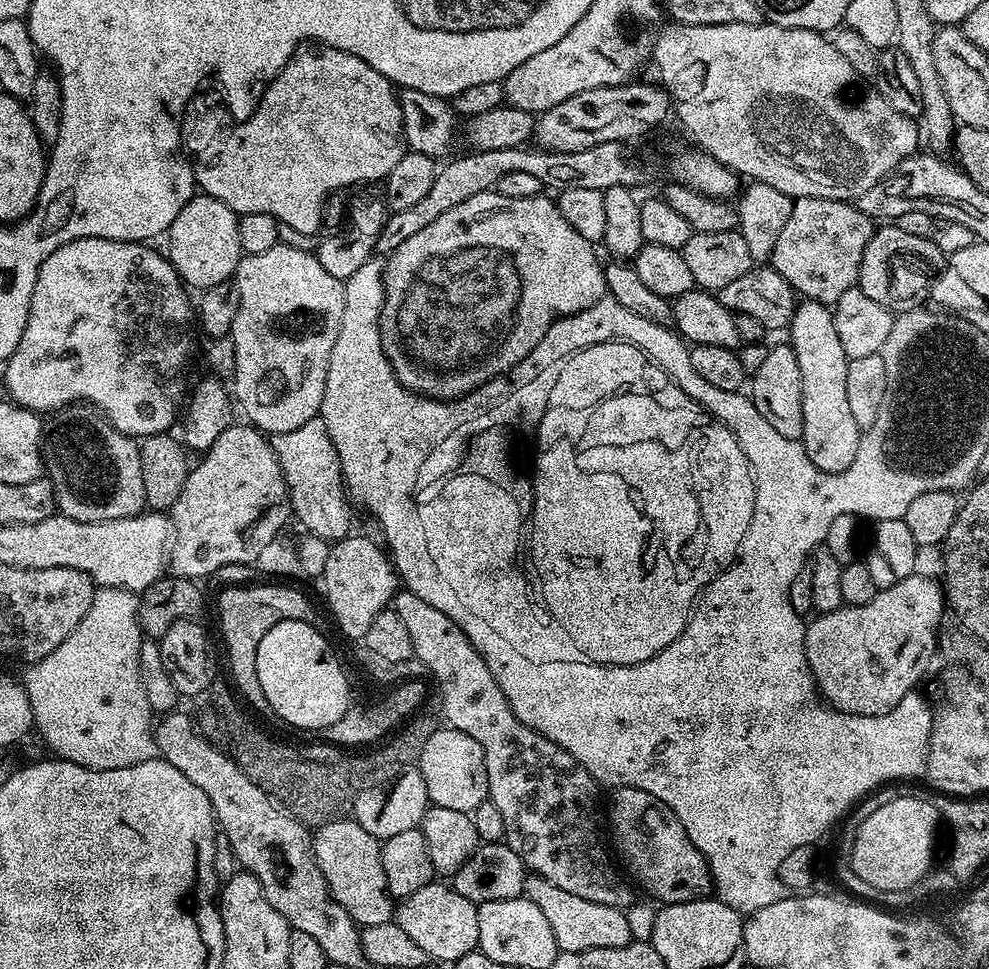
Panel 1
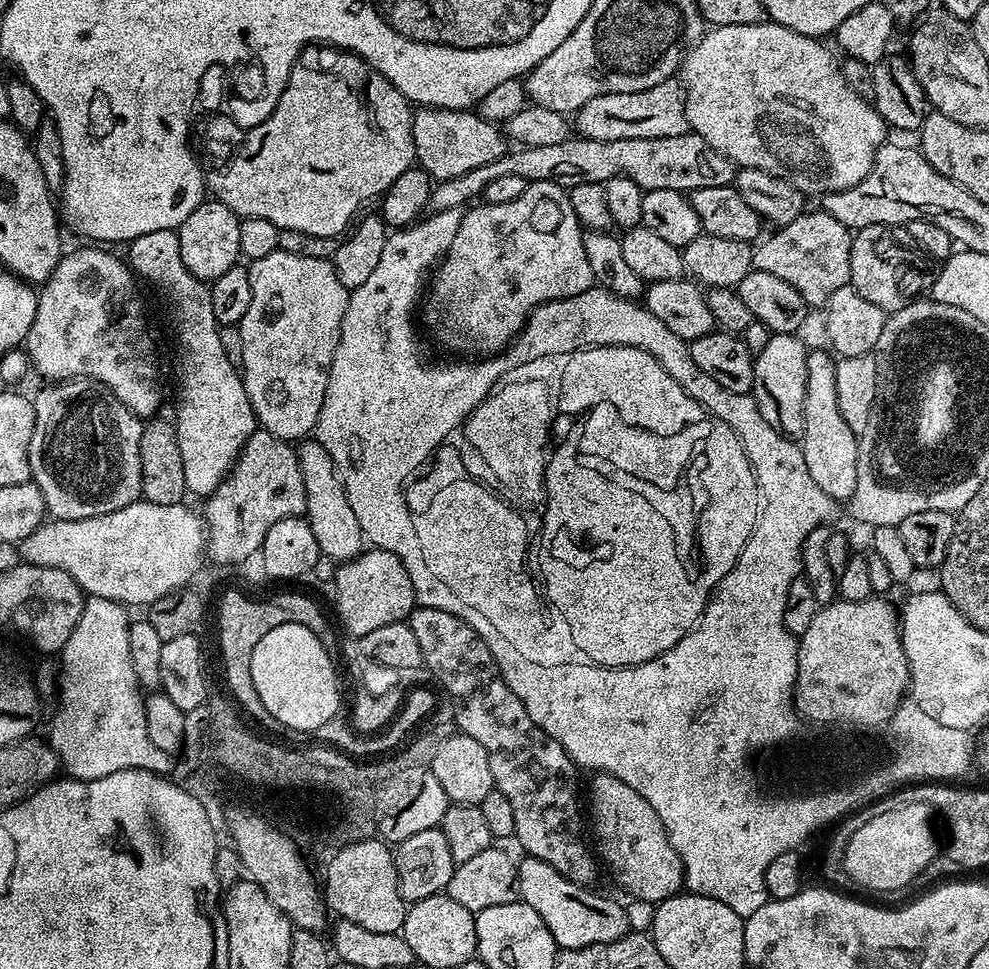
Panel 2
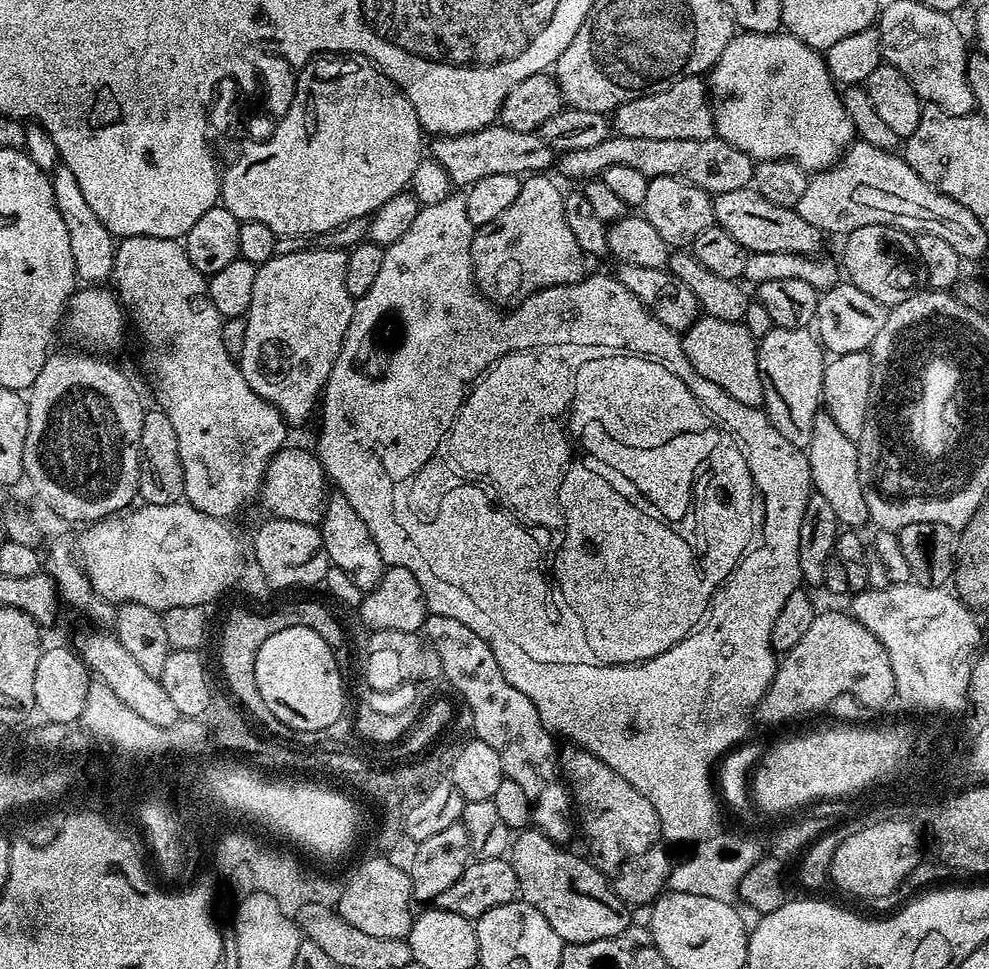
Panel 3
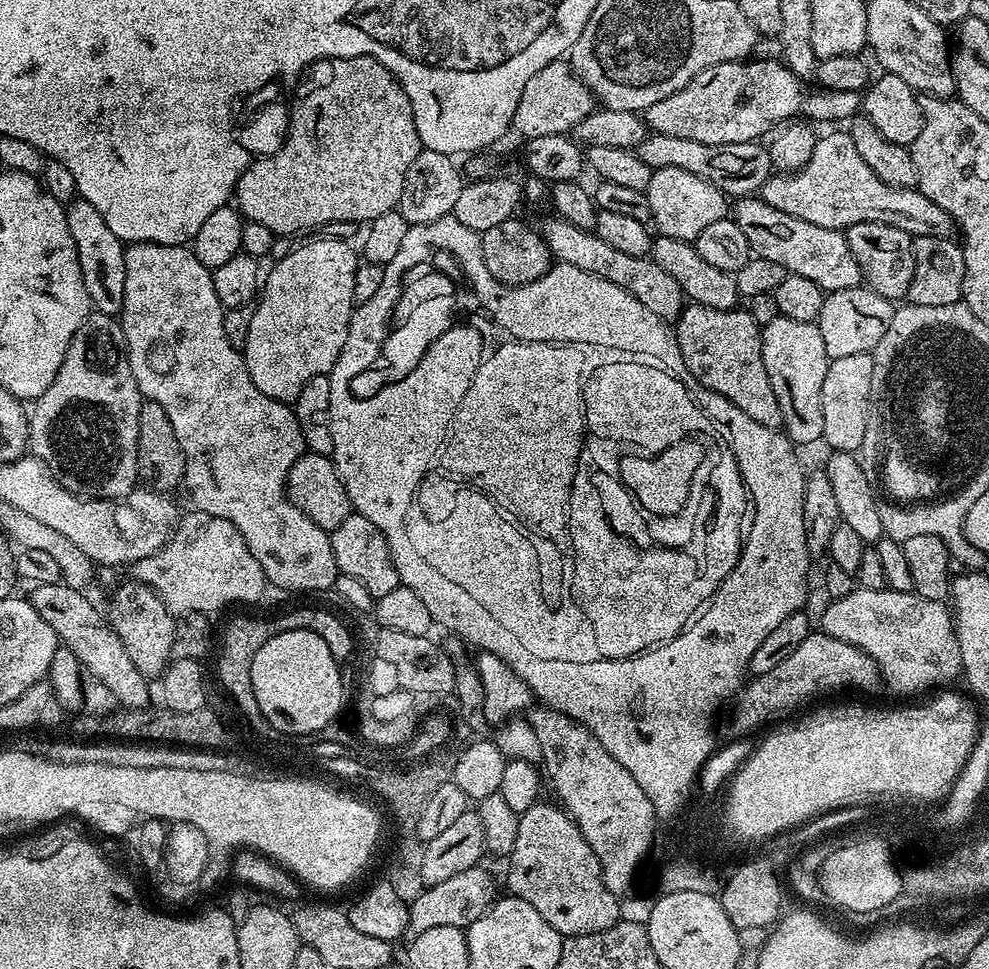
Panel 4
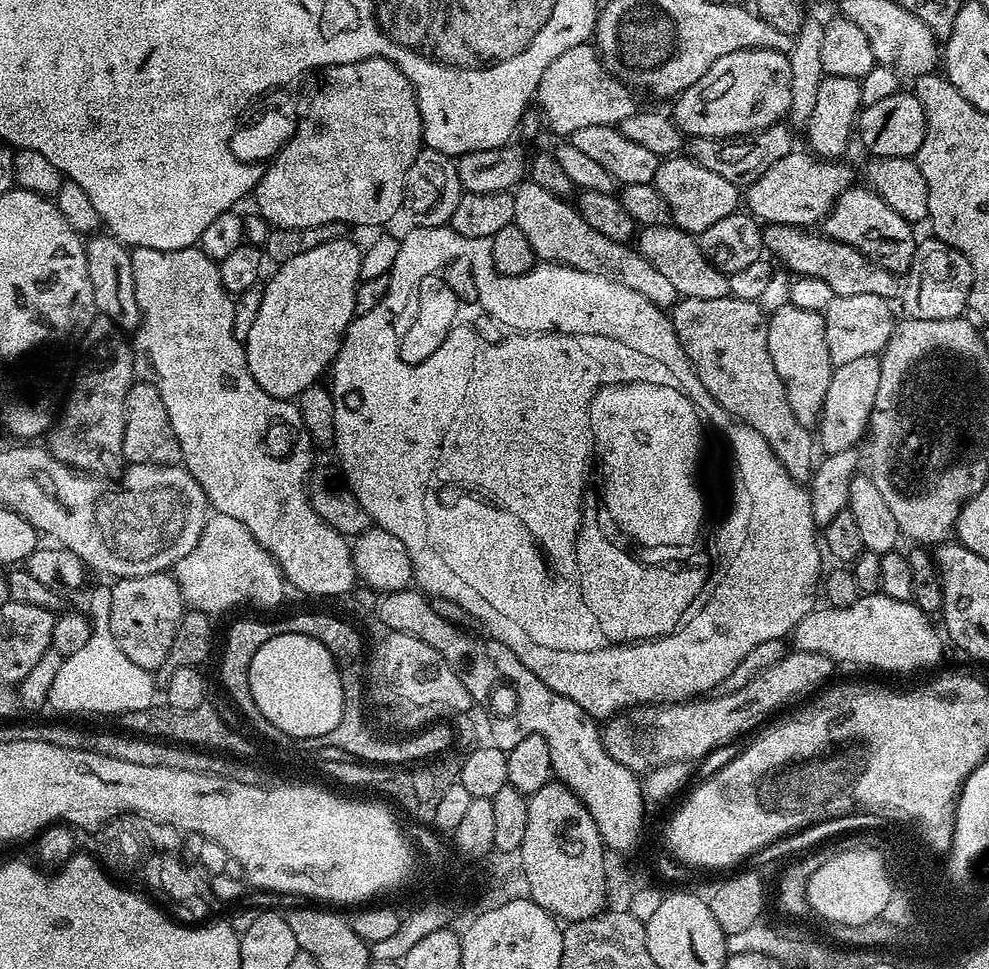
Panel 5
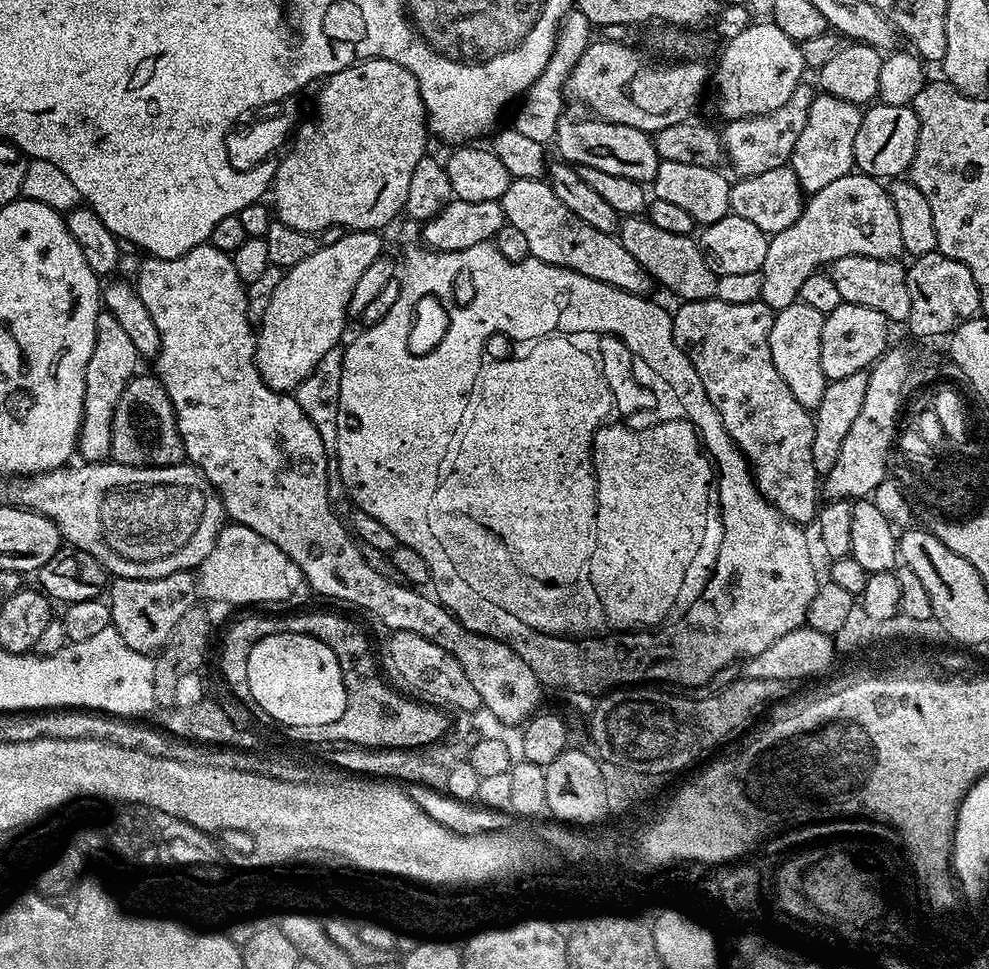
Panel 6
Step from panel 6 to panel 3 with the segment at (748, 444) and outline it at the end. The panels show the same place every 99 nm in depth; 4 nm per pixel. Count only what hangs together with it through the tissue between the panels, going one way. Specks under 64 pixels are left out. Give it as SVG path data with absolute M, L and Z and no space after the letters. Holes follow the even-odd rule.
M701 315L682 333L680 341L686 358L690 358L690 366L694 366L702 378L722 386L730 398L738 398L738 402L746 402L746 406L763 405L762 374L758 370L756 353L758 340L746 330L743 322L722 322L722 318Z

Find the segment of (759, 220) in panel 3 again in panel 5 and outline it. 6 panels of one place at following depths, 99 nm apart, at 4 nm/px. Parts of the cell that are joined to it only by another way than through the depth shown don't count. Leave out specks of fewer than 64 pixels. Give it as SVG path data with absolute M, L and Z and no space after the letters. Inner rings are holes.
M769 224L763 229L764 246L781 260L783 267L796 276L822 278L830 286L833 296L850 294L878 294L892 298L898 292L897 273L878 266L866 258L854 246L846 246L837 240L831 240L816 230L805 230L794 224Z

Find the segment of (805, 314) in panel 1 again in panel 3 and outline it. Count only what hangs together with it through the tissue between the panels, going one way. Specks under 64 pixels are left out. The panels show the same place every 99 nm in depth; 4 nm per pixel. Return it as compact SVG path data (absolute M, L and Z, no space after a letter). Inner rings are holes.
M825 410L814 418L814 430L810 434L807 446L808 469L812 475L812 486L815 492L822 494L830 502L834 514L838 514L841 525L856 530L859 524L868 524L868 498L864 494L862 483L862 469L860 467L860 449L857 441L846 438L842 434L834 418Z

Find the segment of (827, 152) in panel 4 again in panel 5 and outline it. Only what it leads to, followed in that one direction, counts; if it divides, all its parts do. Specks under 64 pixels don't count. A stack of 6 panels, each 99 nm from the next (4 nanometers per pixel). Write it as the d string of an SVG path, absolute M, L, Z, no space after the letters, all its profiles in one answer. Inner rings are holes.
M793 150L786 154L762 178L746 188L746 208L757 221L769 224L794 224L816 226L823 221L840 195L853 183L844 162L817 158L807 151ZM805 152L805 153L804 153ZM808 155L808 156L807 156Z

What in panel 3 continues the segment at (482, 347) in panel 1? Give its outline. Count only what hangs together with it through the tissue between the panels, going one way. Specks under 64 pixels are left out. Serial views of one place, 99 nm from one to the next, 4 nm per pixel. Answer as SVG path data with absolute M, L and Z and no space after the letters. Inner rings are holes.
M548 174L529 175L520 185L518 198L514 198L514 203L504 213L494 218L494 222L475 229L472 237L472 255L476 265L476 282L481 292L493 304L515 306L538 290L559 284L573 284L584 279L586 275L586 254L578 246L578 238L574 238L574 233L566 222L565 193L560 192L559 186L550 177Z

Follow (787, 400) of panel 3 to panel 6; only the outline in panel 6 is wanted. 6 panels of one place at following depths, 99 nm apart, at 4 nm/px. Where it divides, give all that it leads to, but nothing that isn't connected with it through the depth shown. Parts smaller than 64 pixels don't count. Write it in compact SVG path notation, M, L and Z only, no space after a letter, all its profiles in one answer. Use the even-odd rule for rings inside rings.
M793 302L790 306L779 309L772 317L770 326L770 352L783 381L790 386L794 398L802 402L802 406L815 410L822 402L822 394L826 394L828 379L822 370L822 326L825 313L814 310L814 306L806 306Z

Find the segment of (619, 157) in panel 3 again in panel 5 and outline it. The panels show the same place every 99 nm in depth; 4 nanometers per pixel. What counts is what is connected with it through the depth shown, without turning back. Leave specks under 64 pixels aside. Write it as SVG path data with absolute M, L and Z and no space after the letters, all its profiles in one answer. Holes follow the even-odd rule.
M781 122L745 136L727 136L726 138L697 136L687 141L686 152L698 162L698 166L706 166L706 170L726 178L726 182L737 186L747 186L753 184L758 178L762 178L762 174L766 174L766 170L770 170L774 162L786 158L786 154L794 150L791 130L793 131L787 123Z

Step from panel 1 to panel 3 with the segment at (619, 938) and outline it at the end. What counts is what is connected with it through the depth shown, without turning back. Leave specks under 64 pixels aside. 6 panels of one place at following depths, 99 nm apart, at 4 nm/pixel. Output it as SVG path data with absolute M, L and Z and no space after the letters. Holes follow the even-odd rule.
M534 826L517 831L510 845L510 859L514 874L518 874L520 896L534 906L534 910L539 910L542 918L554 926L554 934L561 936L565 944L594 942L598 938L622 934L622 930L630 927L629 909L624 901L616 897L608 879L591 859L584 857L583 860L568 850L546 838L546 834Z

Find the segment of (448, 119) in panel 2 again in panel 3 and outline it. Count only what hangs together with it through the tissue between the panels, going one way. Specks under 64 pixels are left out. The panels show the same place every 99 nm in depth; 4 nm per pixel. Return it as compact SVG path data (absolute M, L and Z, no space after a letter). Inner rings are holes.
M499 122L461 136L437 136L431 142L431 159L441 164L451 183L456 186L473 184L478 182L478 178L486 178L486 174L514 174L519 177L525 174L544 174L554 164L552 148L546 146L539 131L510 130Z

